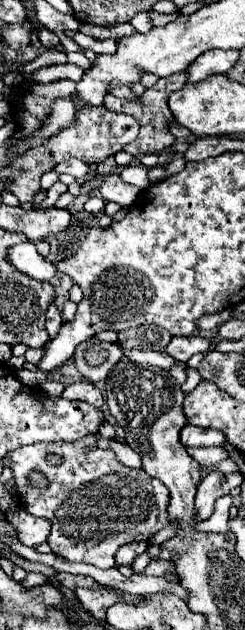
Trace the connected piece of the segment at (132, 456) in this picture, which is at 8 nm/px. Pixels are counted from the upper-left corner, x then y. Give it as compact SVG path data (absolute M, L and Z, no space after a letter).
M99 437L97 440L97 446L103 449L112 449L115 452L118 460L130 468L142 468L142 458L127 444L119 443L114 440L110 441Z

